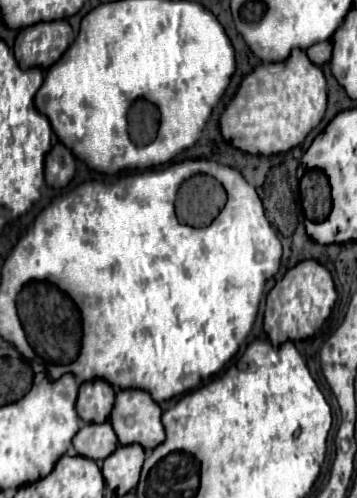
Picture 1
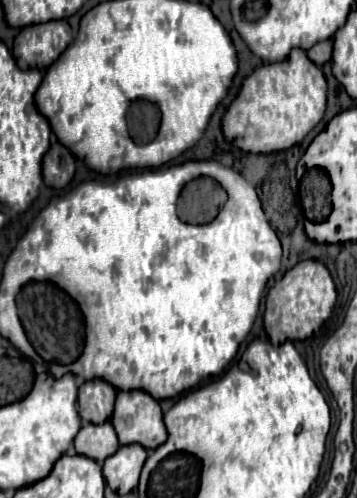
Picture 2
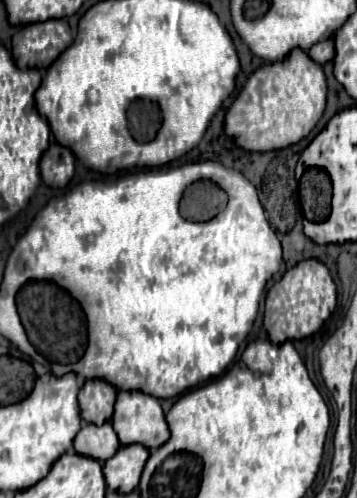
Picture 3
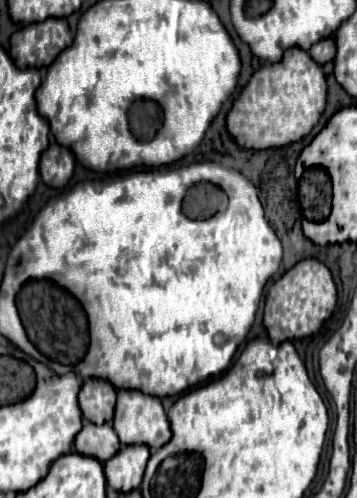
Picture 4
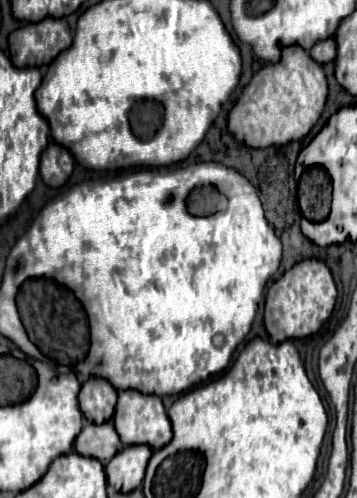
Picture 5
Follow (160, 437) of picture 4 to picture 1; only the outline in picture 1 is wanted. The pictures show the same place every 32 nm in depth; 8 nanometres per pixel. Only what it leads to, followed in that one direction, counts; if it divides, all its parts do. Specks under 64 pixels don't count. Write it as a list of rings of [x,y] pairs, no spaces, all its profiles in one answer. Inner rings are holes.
[[[132,388],[132,390],[120,390],[116,394],[116,404],[110,414],[110,424],[120,444],[140,444],[144,450],[152,450],[166,438],[160,416],[162,416],[162,408],[148,396],[148,392]]]

